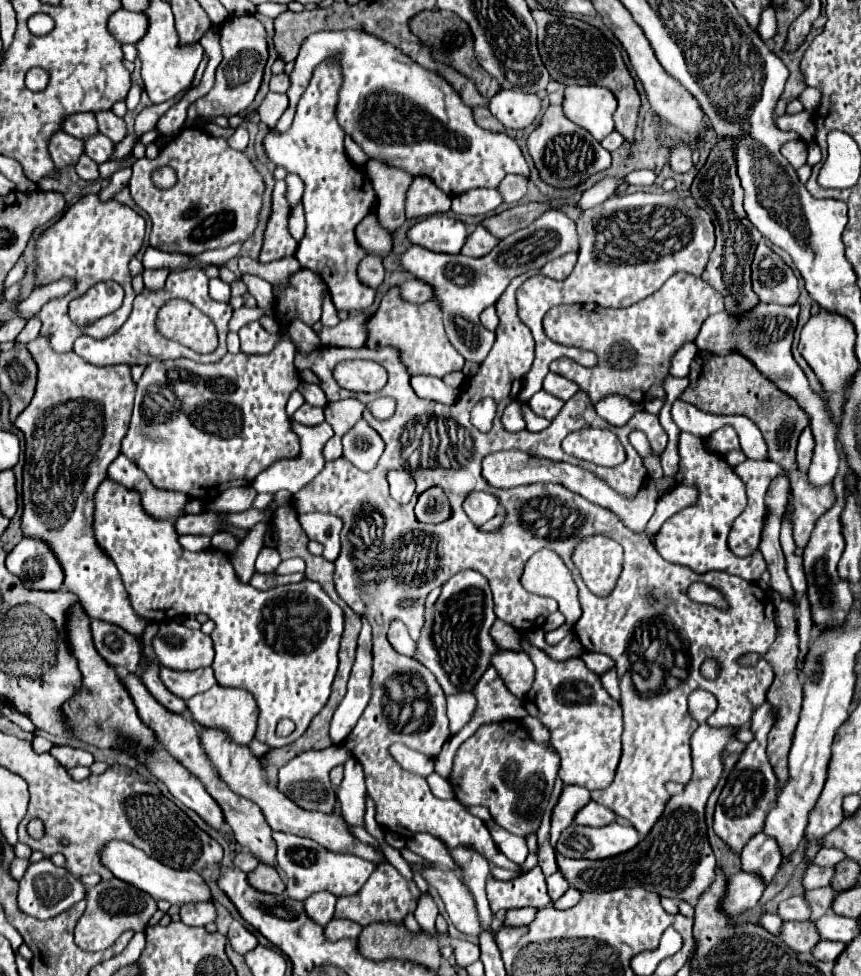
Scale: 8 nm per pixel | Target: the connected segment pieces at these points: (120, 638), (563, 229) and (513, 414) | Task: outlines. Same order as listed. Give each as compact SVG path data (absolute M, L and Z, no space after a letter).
M92 620L90 628L92 628L94 646L108 664L112 664L122 672L138 670L140 646L132 634L128 634L126 630L114 624L100 622L100 620Z
M548 210L530 226L516 230L508 238L500 240L496 248L482 258L468 258L464 254L436 254L420 246L410 246L404 254L398 256L398 264L414 278L434 288L434 298L440 302L448 338L462 342L462 354L466 360L482 362L494 344L494 332L486 330L480 324L480 312L500 298L514 276L542 268L546 262L576 248L578 234L574 220L564 216L564 212L560 210Z
M518 400L512 401L510 406L506 406L504 414L502 414L502 424L506 430L522 430L524 428L524 420L520 414L520 402Z

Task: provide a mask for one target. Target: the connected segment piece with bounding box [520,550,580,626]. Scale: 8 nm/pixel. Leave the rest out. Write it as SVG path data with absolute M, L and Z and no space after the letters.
M540 550L534 560L528 560L522 572L522 586L532 594L550 596L558 602L558 610L566 616L566 624L574 626L580 618L576 586L570 570L552 550Z

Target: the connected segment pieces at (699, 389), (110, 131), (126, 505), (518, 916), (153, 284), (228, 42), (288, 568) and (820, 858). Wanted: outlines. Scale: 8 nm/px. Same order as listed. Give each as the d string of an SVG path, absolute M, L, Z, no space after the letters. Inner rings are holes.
M700 350L692 362L688 374L688 388L682 392L680 400L698 406L700 410L708 410L712 414L744 414L748 416L762 432L768 444L768 458L784 472L796 470L796 444L800 432L810 424L808 414L788 396L780 392L776 384L772 384L756 366L742 356L740 352L730 352L728 356L716 356L712 352Z
M112 110L108 112L96 112L96 122L98 122L98 128L100 128L100 134L108 136L114 144L120 142L126 134L126 126L124 126L124 120L118 118Z
M110 478L100 484L94 500L94 536L120 570L126 592L130 596L130 604L136 614L152 622L170 622L180 614L190 612L208 614L208 618L212 618L215 623L215 629L210 635L216 652L212 670L220 686L244 688L254 696L258 704L256 738L270 748L280 748L298 740L306 732L312 718L324 708L330 696L330 686L338 668L336 654L344 628L344 612L326 596L320 584L306 578L296 584L270 588L272 592L280 594L264 594L248 584L242 584L232 568L228 552L216 548L208 548L204 552L184 550L178 542L175 520L150 518L140 504L140 494L124 488L122 484L116 484ZM282 718L290 718L296 724L296 730L288 738L278 738L274 732L276 724Z
M520 908L520 910L510 910L506 914L506 920L504 920L504 926L526 926L534 920L536 916L536 908Z
M144 270L144 288L156 290L164 286L164 280L168 276L168 270Z
M230 16L220 26L220 46L222 46L224 60L216 68L214 88L188 108L186 126L194 126L196 118L206 120L206 118L214 118L214 116L236 116L236 114L244 112L252 104L252 100L260 88L264 64L268 60L264 26L254 16Z
M288 558L282 560L276 568L278 574L292 574L292 572L304 572L304 560L302 558Z
M822 848L816 852L816 860L812 860L816 866L836 866L840 860L844 860L844 854L836 848Z

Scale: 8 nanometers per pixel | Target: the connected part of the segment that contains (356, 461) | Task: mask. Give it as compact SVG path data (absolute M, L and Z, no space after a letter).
M360 418L356 426L342 436L342 446L344 446L342 456L364 472L372 470L384 452L384 442L364 418Z

